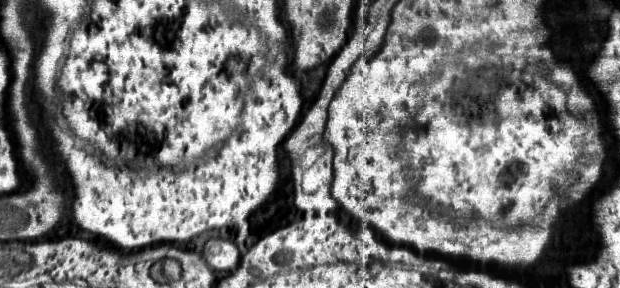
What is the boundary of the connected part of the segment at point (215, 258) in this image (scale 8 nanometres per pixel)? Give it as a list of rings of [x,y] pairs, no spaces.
[[[210,238],[204,246],[204,258],[214,270],[234,270],[240,262],[240,252],[228,240]]]

